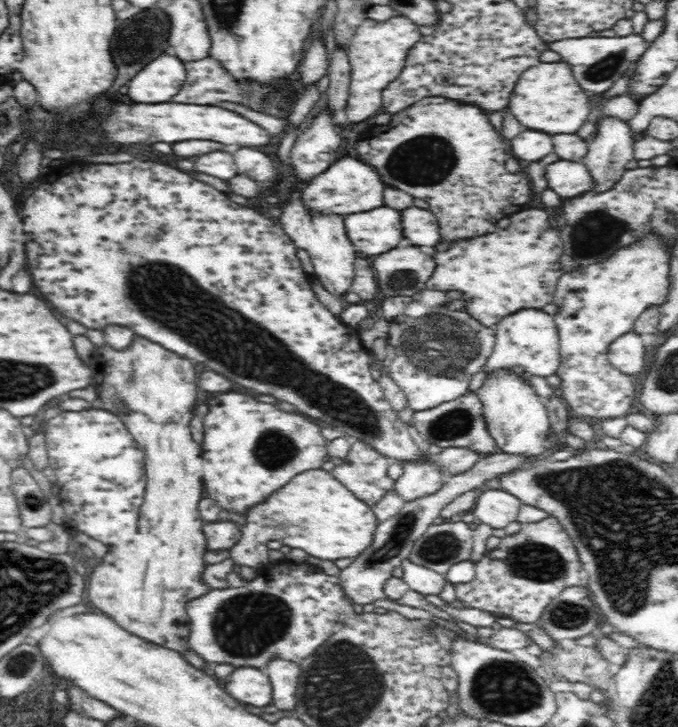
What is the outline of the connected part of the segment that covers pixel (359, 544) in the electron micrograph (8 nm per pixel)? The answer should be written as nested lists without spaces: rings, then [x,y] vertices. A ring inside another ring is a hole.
[[[311,468],[293,476],[290,482],[269,494],[262,502],[250,505],[246,510],[246,523],[241,526],[241,538],[229,549],[229,556],[240,566],[254,566],[259,569],[268,560],[266,543],[278,540],[290,548],[302,548],[308,554],[322,560],[340,560],[340,558],[354,558],[371,546],[379,520],[363,500],[358,500],[354,493],[345,487],[331,471],[320,468]]]

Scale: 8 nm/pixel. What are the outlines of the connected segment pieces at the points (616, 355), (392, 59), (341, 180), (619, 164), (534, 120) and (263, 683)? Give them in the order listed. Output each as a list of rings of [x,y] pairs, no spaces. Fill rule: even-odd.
[[[632,330],[608,346],[608,362],[626,374],[637,375],[646,364],[646,347],[640,333]]]
[[[395,14],[386,22],[378,20],[364,20],[359,25],[358,34],[352,38],[347,57],[351,66],[351,80],[349,96],[345,104],[344,119],[350,118],[352,122],[362,122],[382,112],[382,92],[388,88],[390,82],[400,76],[400,68],[404,68],[404,60],[412,44],[422,38],[420,25],[412,22],[404,15]]]
[[[344,156],[324,172],[312,178],[308,187],[304,188],[302,203],[312,211],[326,212],[326,214],[336,212],[336,216],[343,217],[344,215],[354,215],[354,212],[372,210],[372,208],[384,204],[382,194],[385,188],[385,183],[374,167],[360,159],[356,160],[354,156]]]
[[[604,115],[600,117],[596,126],[596,136],[591,142],[588,142],[588,151],[583,158],[583,164],[586,164],[592,177],[597,183],[597,192],[604,192],[612,188],[620,177],[626,172],[626,164],[633,160],[635,154],[635,133],[628,120],[623,120],[616,115]]]
[[[560,59],[556,62],[540,62],[524,71],[510,96],[510,108],[530,131],[540,131],[546,135],[574,134],[590,114],[589,97],[590,94],[576,81],[572,65]]]
[[[251,667],[235,668],[224,680],[225,691],[242,705],[261,709],[272,702],[272,687],[264,670]]]

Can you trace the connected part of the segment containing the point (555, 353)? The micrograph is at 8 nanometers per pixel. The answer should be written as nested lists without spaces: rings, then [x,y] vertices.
[[[522,310],[514,316],[503,318],[494,326],[495,346],[491,355],[484,364],[483,371],[472,378],[468,394],[475,394],[475,390],[482,385],[484,376],[492,369],[522,368],[529,376],[550,376],[555,374],[560,362],[559,334],[552,315],[540,310]]]

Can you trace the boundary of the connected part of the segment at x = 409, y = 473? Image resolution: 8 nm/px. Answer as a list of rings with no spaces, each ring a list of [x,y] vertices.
[[[432,459],[424,462],[402,462],[404,474],[395,481],[395,491],[406,503],[436,494],[444,484],[440,468]]]

